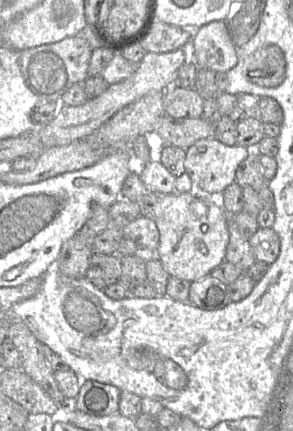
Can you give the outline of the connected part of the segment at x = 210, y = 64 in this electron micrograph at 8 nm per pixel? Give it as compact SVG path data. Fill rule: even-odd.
M225 20L211 21L199 27L191 44L182 48L188 49L188 60L197 68L228 72L238 61Z

